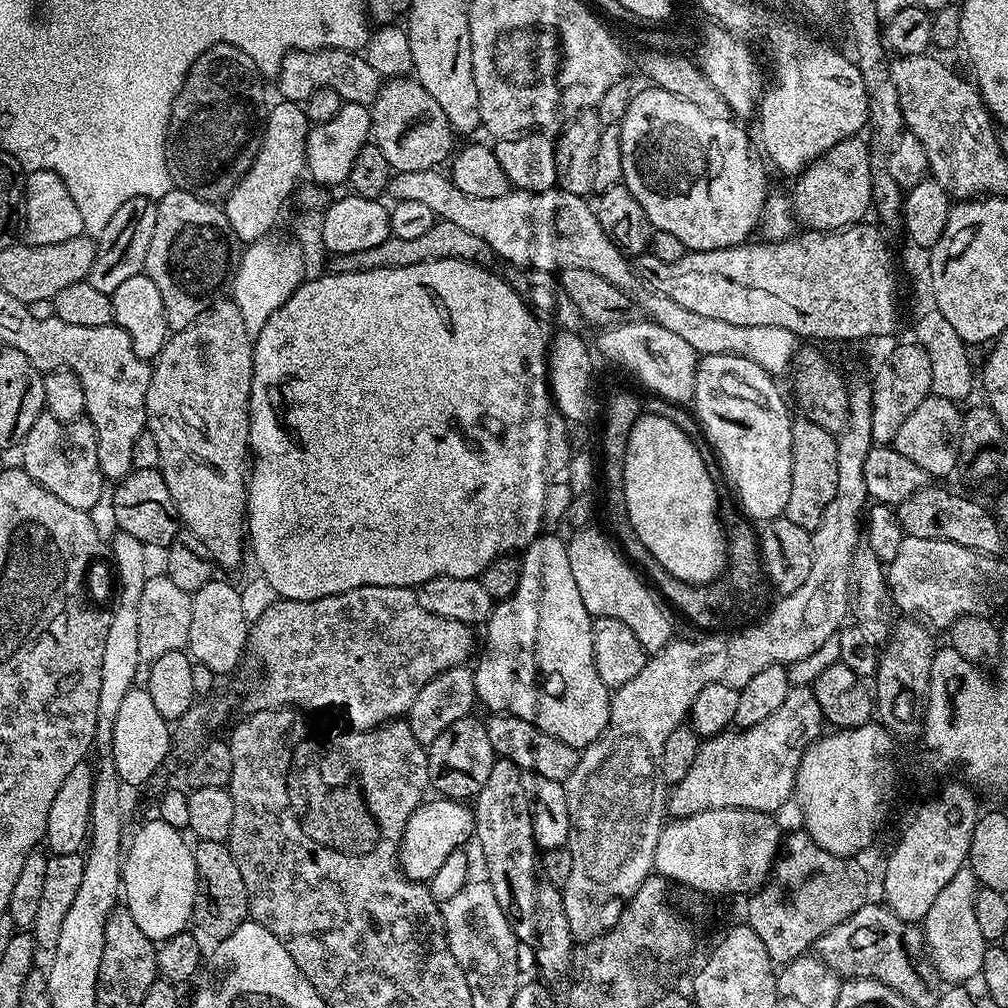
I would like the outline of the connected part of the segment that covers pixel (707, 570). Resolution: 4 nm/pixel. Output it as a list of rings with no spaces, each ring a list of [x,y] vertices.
[[[642,414],[628,432],[628,444],[624,448],[624,505],[628,521],[638,534],[642,546],[654,554],[658,562],[674,578],[687,584],[708,584],[724,570],[728,546],[724,543],[722,516],[716,513],[716,484],[708,473],[705,453],[700,452],[694,442],[669,416]]]

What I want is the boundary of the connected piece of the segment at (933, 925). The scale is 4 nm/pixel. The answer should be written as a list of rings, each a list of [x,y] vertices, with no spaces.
[[[965,866],[958,870],[958,874],[954,874],[954,878],[950,878],[949,884],[938,893],[938,898],[934,902],[934,906],[930,906],[930,914],[926,914],[926,918],[922,921],[922,931],[924,934],[924,944],[926,945],[926,956],[932,959],[932,964],[936,967],[936,972],[944,980],[949,980],[947,983],[952,986],[959,985],[961,982],[968,982],[964,980],[976,980],[979,977],[982,970],[982,958],[984,957],[984,950],[986,947],[986,941],[982,930],[978,930],[978,918],[974,918],[974,898],[976,897],[976,890],[978,887],[978,881],[973,874],[972,869]]]

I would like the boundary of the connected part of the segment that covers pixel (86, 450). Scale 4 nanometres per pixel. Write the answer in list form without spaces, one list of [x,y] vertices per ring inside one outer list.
[[[47,410],[30,426],[26,438],[19,445],[19,463],[43,488],[50,490],[54,498],[74,506],[74,510],[89,513],[98,498],[106,490],[106,481],[98,466],[98,442],[94,426],[86,418],[59,420]]]

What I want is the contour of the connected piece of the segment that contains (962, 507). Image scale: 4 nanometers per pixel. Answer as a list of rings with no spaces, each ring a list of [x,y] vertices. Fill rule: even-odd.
[[[929,486],[910,494],[896,508],[896,516],[900,520],[900,528],[905,536],[914,538],[934,538],[935,540],[953,540],[958,546],[966,546],[979,552],[999,553],[1006,540],[1001,532],[995,515],[988,512],[976,500],[967,500],[956,492],[947,492],[944,488]]]

